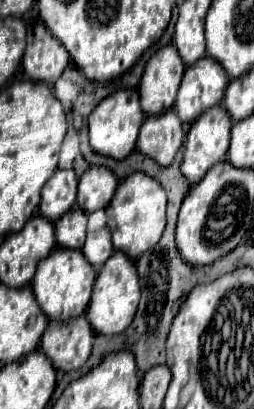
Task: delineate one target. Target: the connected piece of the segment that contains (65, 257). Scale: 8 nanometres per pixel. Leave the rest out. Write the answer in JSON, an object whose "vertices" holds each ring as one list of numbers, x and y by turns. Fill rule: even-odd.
{"vertices":[[56,247,56,251,52,251,52,255,44,259,44,263,40,263,36,279,32,279,32,291,40,309,48,319,58,323,68,323,70,319,86,311,94,281,96,281,96,269,84,259,82,251,68,251,64,247]]}

